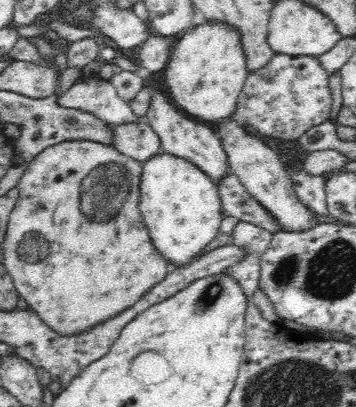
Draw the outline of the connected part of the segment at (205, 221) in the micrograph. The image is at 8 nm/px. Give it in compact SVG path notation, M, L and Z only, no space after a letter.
M160 153L142 163L139 176L139 215L154 248L174 264L187 265L218 234L222 220L222 201L218 184L209 180L192 163Z

